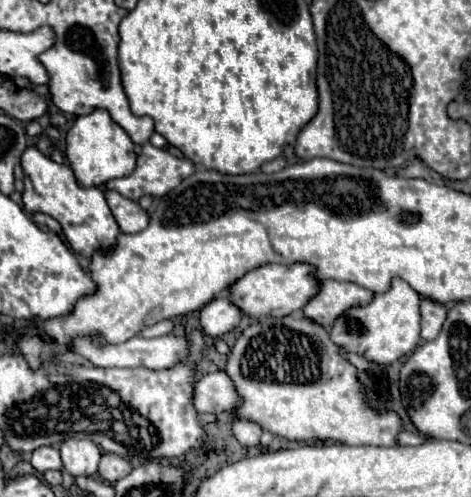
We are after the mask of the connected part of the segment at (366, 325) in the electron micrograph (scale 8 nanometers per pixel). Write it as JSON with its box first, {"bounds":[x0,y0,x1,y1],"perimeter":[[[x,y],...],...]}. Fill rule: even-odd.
{"bounds":[331,278,421,364],"perimeter":[[[395,278],[389,292],[375,294],[373,302],[359,308],[349,308],[331,328],[331,338],[345,352],[355,352],[375,364],[393,364],[395,360],[411,354],[419,344],[421,316],[419,294],[401,278]]]}

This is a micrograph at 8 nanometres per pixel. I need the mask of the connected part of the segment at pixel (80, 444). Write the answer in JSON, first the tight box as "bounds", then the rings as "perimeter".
{"bounds":[61,438,101,476],"perimeter":[[[69,438],[61,446],[61,460],[71,476],[91,476],[97,472],[101,450],[89,440]]]}

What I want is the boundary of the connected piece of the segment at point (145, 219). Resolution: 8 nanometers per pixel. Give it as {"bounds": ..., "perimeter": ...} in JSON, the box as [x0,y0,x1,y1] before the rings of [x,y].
{"bounds":[105,190,149,232],"perimeter":[[[107,190],[105,198],[123,232],[141,232],[149,226],[149,214],[139,206],[139,202],[129,200],[115,190]]]}

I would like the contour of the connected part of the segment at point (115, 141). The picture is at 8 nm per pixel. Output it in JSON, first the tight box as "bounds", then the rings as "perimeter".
{"bounds":[65,110,135,188],"perimeter":[[[95,110],[93,114],[79,116],[73,122],[65,138],[65,158],[69,160],[77,184],[85,188],[105,186],[109,180],[129,176],[135,170],[133,142],[125,130],[121,130],[121,126],[109,118],[105,110]]]}

